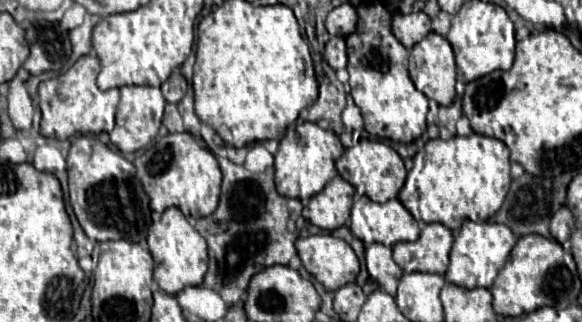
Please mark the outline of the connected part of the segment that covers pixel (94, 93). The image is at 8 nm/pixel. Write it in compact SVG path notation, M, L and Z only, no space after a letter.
M94 54L82 56L76 64L66 70L64 74L40 82L38 96L40 96L40 134L54 140L68 140L76 134L100 134L108 130L108 116L114 116L118 104L118 90L102 92L96 86L96 76L100 72L100 62Z

